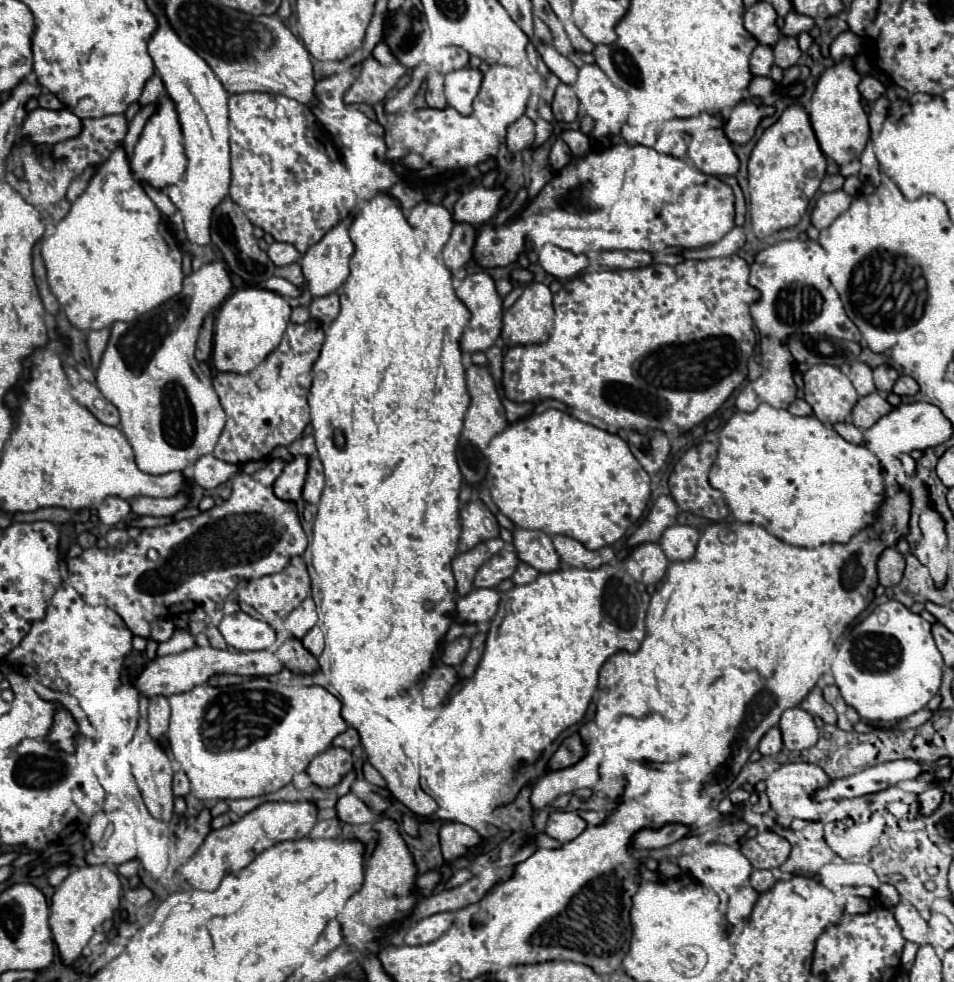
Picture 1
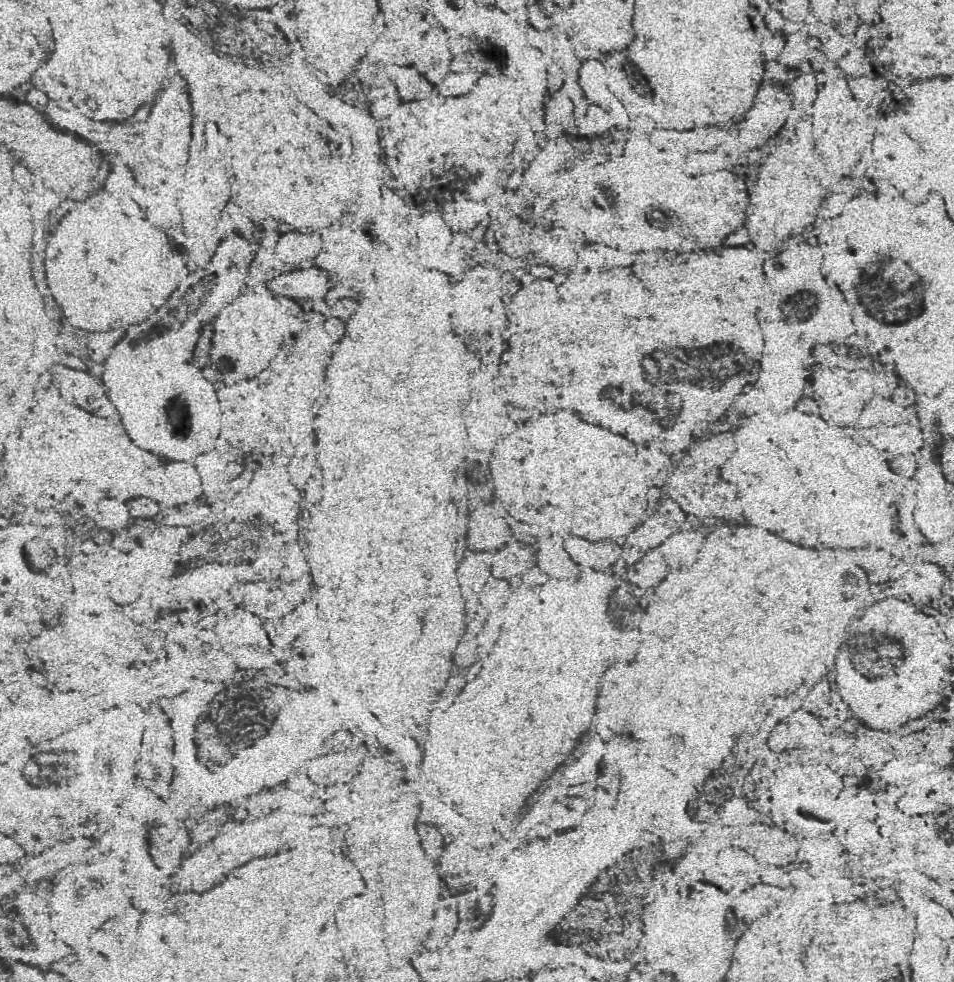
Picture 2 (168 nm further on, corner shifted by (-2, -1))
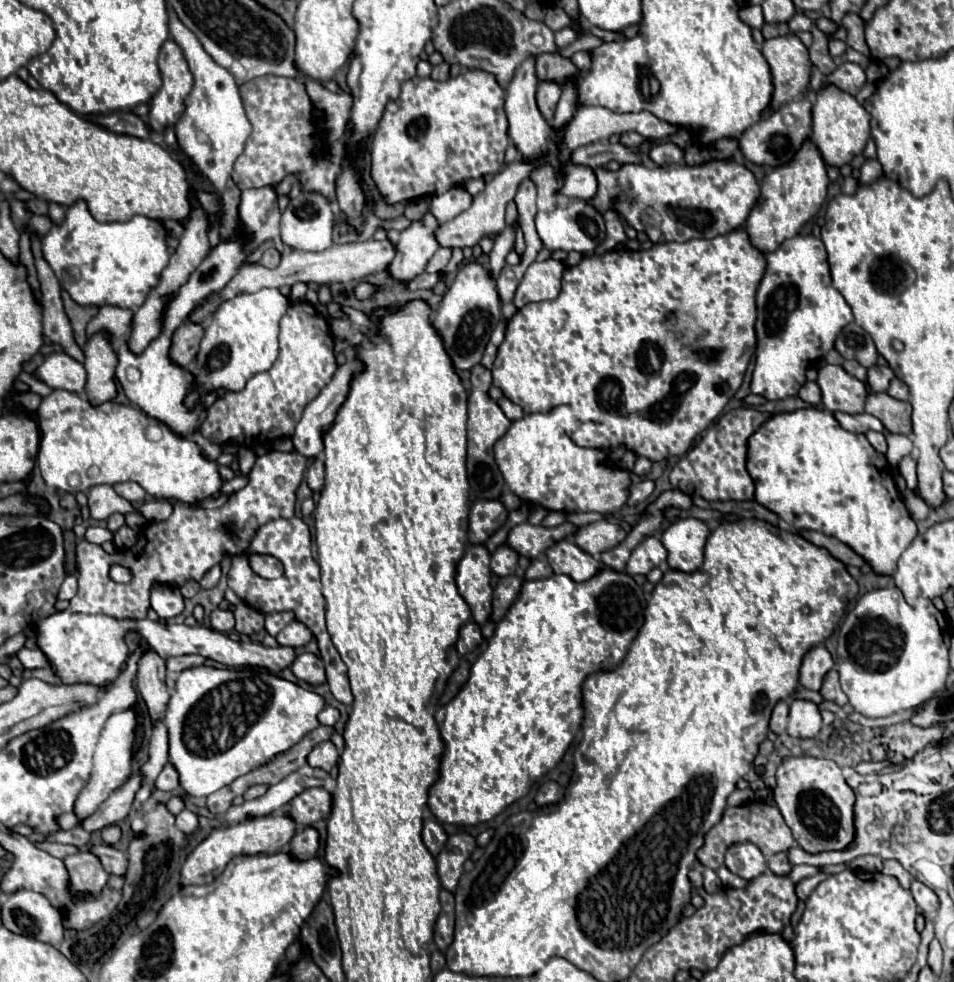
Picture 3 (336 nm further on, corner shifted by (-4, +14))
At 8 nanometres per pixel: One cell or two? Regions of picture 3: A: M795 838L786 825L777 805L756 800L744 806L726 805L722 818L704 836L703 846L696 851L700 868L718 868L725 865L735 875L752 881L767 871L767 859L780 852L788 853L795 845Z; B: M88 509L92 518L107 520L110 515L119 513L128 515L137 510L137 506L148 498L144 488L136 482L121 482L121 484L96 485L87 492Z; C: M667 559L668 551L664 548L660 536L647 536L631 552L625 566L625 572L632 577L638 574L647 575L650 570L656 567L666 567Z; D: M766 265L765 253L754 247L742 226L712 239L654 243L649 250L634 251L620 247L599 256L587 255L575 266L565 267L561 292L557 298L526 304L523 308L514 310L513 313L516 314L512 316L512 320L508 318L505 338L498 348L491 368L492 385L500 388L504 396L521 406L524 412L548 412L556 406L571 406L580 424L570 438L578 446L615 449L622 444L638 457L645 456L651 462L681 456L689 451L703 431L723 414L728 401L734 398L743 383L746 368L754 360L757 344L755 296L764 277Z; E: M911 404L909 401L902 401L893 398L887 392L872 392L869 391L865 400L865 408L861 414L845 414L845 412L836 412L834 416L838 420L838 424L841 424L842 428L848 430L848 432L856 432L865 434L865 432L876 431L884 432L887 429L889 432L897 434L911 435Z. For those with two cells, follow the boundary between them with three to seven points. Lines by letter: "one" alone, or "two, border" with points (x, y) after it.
A: two, border (766, 859), (754, 843), (742, 841), (732, 843), (725, 850), (725, 864)
B: two, border (113, 487), (125, 499), (136, 504)
C: one
D: one
E: two, border (864, 411), (875, 415), (885, 428)

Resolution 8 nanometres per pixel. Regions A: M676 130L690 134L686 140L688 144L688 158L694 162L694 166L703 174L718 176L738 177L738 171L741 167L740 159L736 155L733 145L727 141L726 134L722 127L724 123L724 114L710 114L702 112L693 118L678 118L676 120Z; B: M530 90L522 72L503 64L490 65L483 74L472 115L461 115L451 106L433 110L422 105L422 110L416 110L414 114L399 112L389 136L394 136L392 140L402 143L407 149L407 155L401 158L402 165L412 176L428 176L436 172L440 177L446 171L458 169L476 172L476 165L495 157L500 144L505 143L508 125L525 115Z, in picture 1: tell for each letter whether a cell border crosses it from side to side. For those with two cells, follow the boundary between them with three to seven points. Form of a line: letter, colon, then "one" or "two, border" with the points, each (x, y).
A: one
B: one

